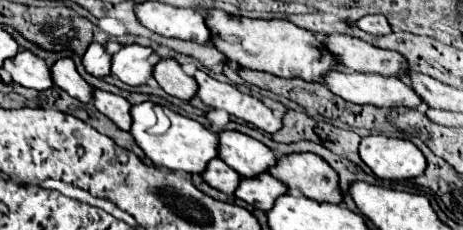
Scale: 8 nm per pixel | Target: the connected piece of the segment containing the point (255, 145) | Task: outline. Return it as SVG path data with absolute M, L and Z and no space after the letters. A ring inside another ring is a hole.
M218 133L218 157L242 177L254 177L276 163L274 153L260 141L240 133Z

